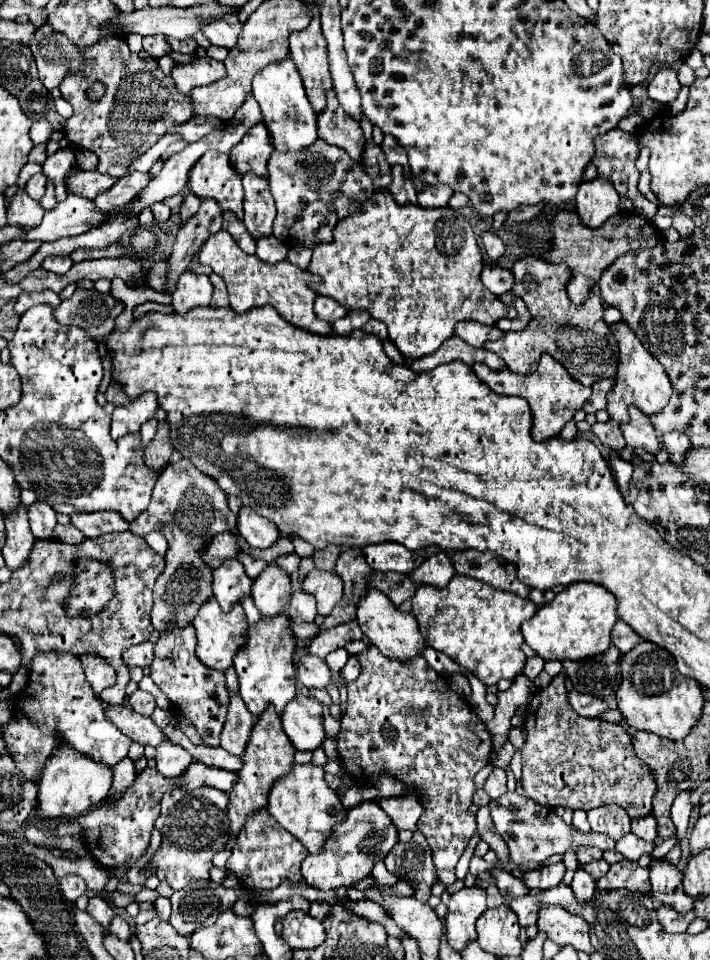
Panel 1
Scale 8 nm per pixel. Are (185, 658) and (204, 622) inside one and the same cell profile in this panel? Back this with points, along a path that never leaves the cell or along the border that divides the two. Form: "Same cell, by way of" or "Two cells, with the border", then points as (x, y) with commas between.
Two cells, with the border (192, 623), (197, 638), (197, 644), (195, 645), (196, 656), (198, 656), (201, 663), (205, 664), (205, 667), (224, 672)

